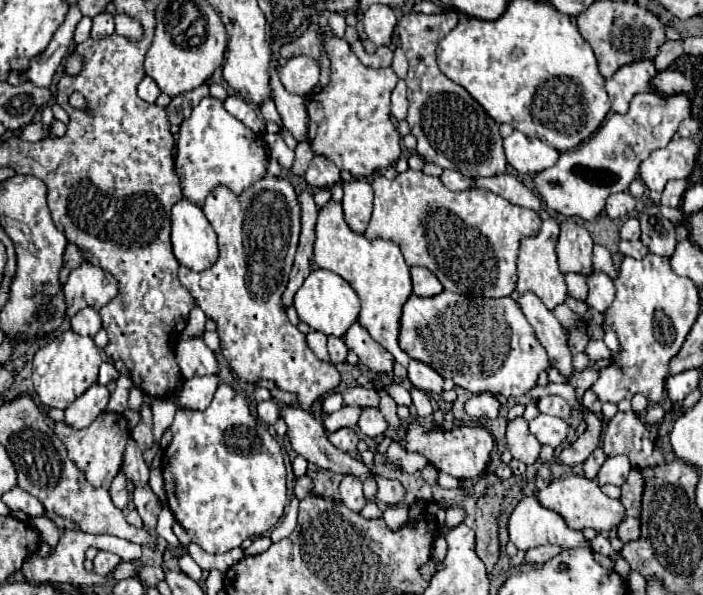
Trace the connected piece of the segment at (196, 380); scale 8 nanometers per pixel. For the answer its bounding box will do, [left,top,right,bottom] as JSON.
[171,375,219,411]

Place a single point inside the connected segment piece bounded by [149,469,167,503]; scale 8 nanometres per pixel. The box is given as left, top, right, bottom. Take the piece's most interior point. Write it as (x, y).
(156, 480)

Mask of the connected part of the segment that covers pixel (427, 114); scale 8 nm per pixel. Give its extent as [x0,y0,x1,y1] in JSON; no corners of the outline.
[397,11,507,177]

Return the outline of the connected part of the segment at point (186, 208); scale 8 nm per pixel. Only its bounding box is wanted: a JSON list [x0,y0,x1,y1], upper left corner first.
[171,199,217,271]

